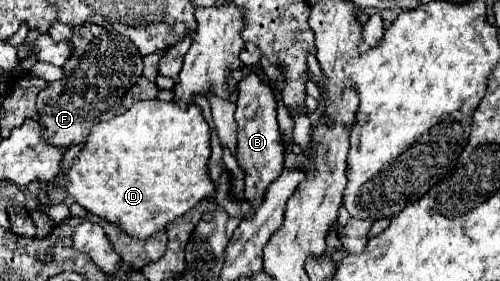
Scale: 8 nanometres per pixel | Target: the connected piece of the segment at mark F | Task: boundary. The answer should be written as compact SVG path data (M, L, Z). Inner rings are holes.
M89 23L87 27L75 27L71 43L75 51L63 65L63 79L49 83L37 95L37 121L43 127L43 141L65 149L83 143L87 131L95 123L115 117L127 89L141 77L143 71L143 57L135 51L135 45L127 37L119 33L115 35L105 27Z

